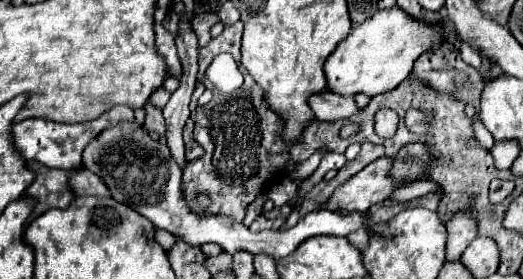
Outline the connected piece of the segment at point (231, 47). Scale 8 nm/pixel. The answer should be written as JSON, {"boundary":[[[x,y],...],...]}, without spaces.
{"boundary":[[[241,21],[231,25],[231,27],[225,27],[225,31],[217,39],[211,39],[209,45],[199,51],[199,81],[205,79],[205,75],[203,75],[205,67],[211,63],[211,59],[215,55],[225,51],[225,53],[231,53],[235,59],[239,59],[239,55],[241,55],[241,51],[239,51],[239,47],[241,47],[241,43],[239,43],[241,41],[241,31],[243,31]]]}

